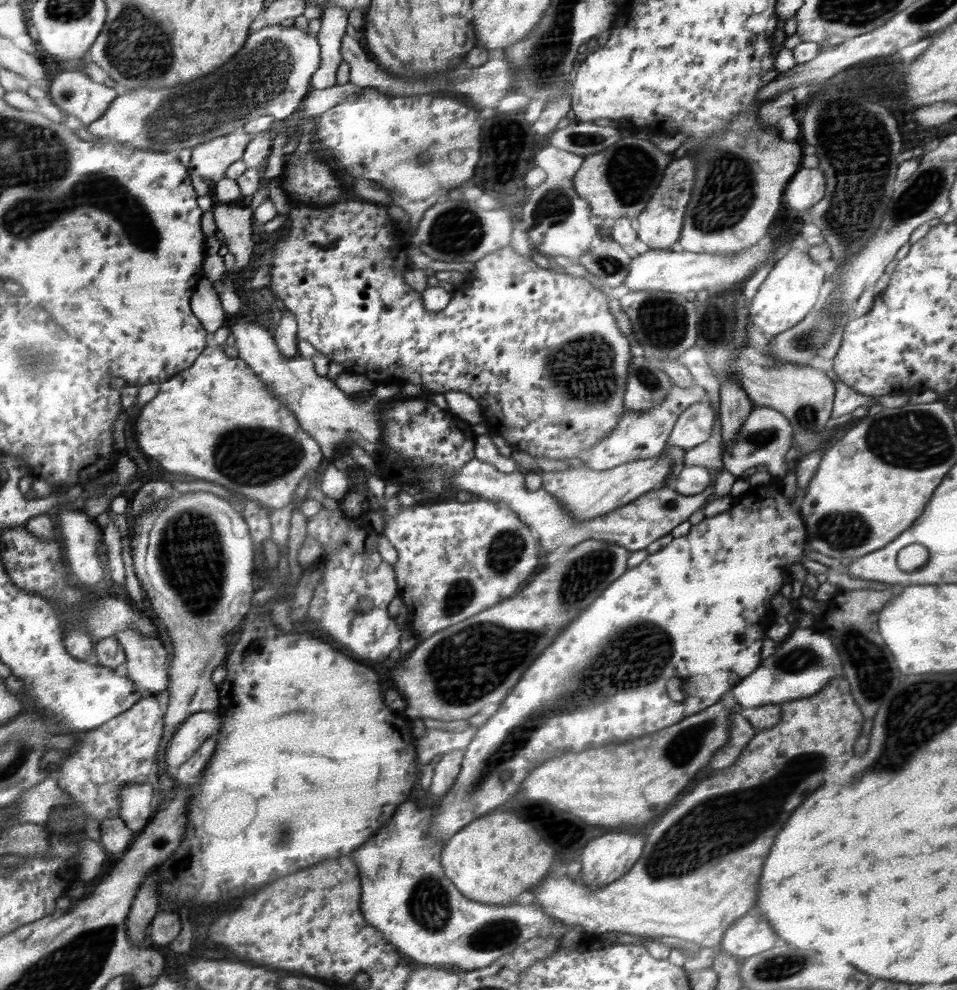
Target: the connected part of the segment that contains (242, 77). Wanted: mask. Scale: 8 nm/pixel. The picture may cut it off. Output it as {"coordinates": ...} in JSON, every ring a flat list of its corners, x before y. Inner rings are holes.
{"coordinates":[[279,23,268,26,250,34,250,40,246,40,246,48,242,48,234,56,234,60,230,60,230,64,216,72,216,80,214,74,210,74,200,80,200,86,198,82,190,82,178,88,134,90,130,94,119,96,106,116,90,126,90,132,102,138,116,138,120,142,132,144,133,148,170,152,193,149,205,142,229,136,260,116,273,116,277,123,277,120,288,118,302,107,303,99,309,93,312,75,318,70,320,53,321,48,316,35,303,32,296,26,286,28]]}

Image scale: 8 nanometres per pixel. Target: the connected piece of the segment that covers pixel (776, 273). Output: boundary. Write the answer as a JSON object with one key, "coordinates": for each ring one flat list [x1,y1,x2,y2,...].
{"coordinates":[[792,235,788,247,777,258,749,306,749,317,754,328,770,339,784,334,805,318,812,310,824,282,824,266,820,268,820,263,812,262,807,252,801,251,794,245,795,236]]}

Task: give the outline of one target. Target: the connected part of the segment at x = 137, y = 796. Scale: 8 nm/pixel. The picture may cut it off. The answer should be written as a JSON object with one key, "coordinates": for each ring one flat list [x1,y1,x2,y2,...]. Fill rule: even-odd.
{"coordinates":[[151,783,129,784,121,792,121,818,137,835,154,820,154,786]]}

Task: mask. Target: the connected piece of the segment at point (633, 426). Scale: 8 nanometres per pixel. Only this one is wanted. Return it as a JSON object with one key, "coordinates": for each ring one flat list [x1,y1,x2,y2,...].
{"coordinates":[[697,384,686,388,673,385,670,393,664,398,664,402,653,406,650,410,634,412,632,408,631,410,625,408,624,414,614,430,590,450,582,451,579,458,586,462,584,463,586,469,592,471,606,471,643,458,658,458,660,456,658,452,667,445,668,434,673,432,672,426,674,426,676,418,684,414,682,410,692,407,706,396,706,389]]}

